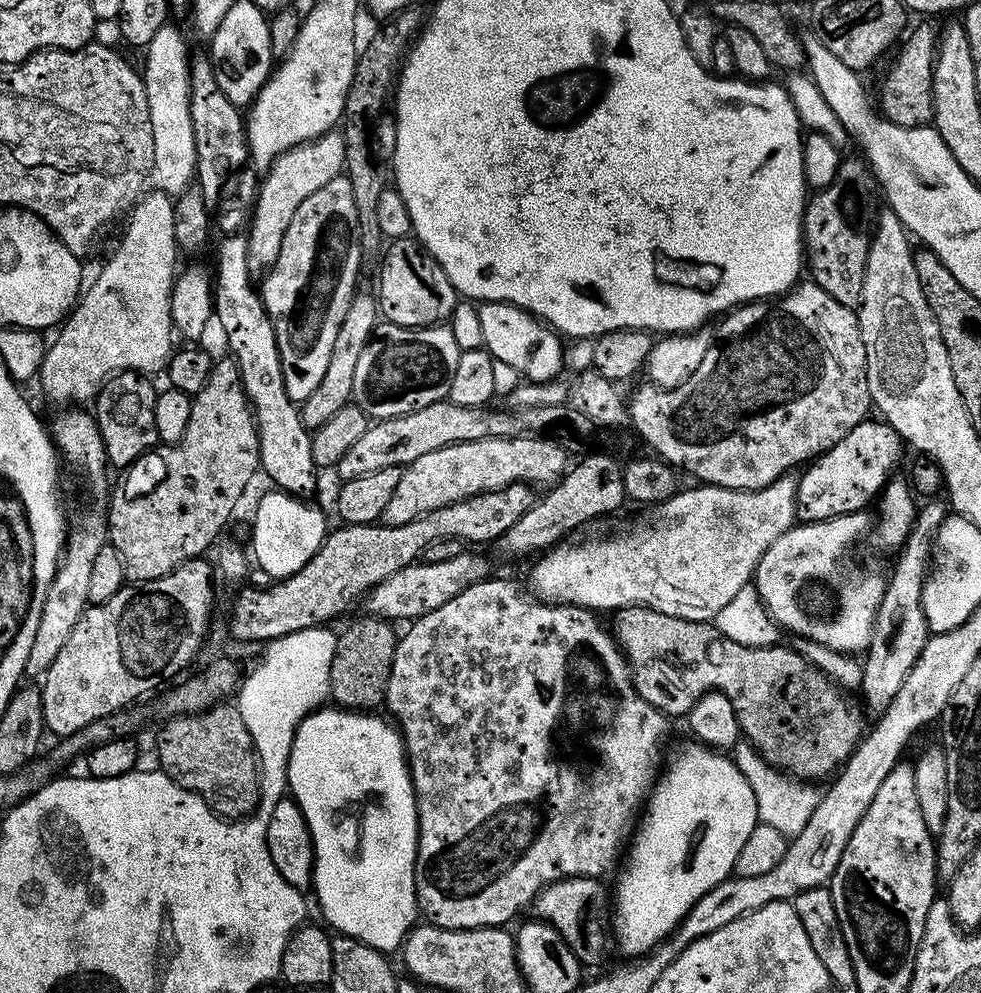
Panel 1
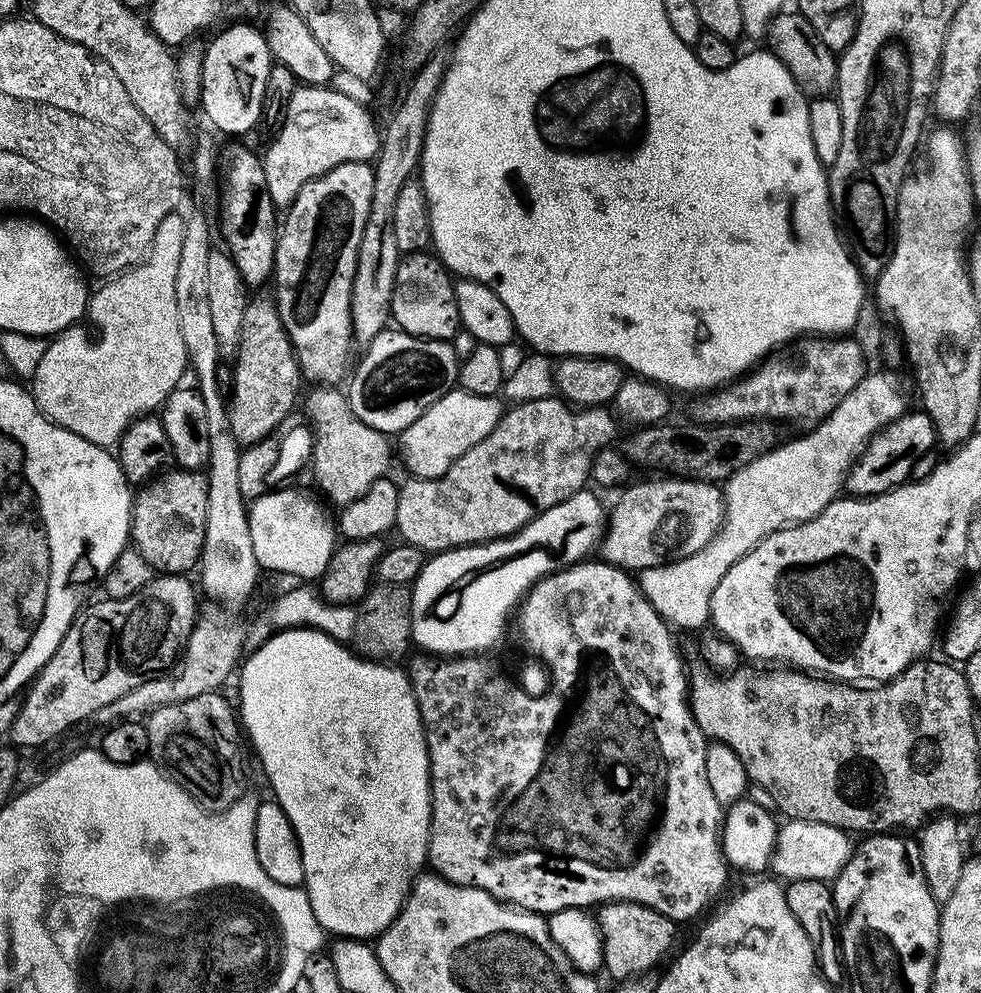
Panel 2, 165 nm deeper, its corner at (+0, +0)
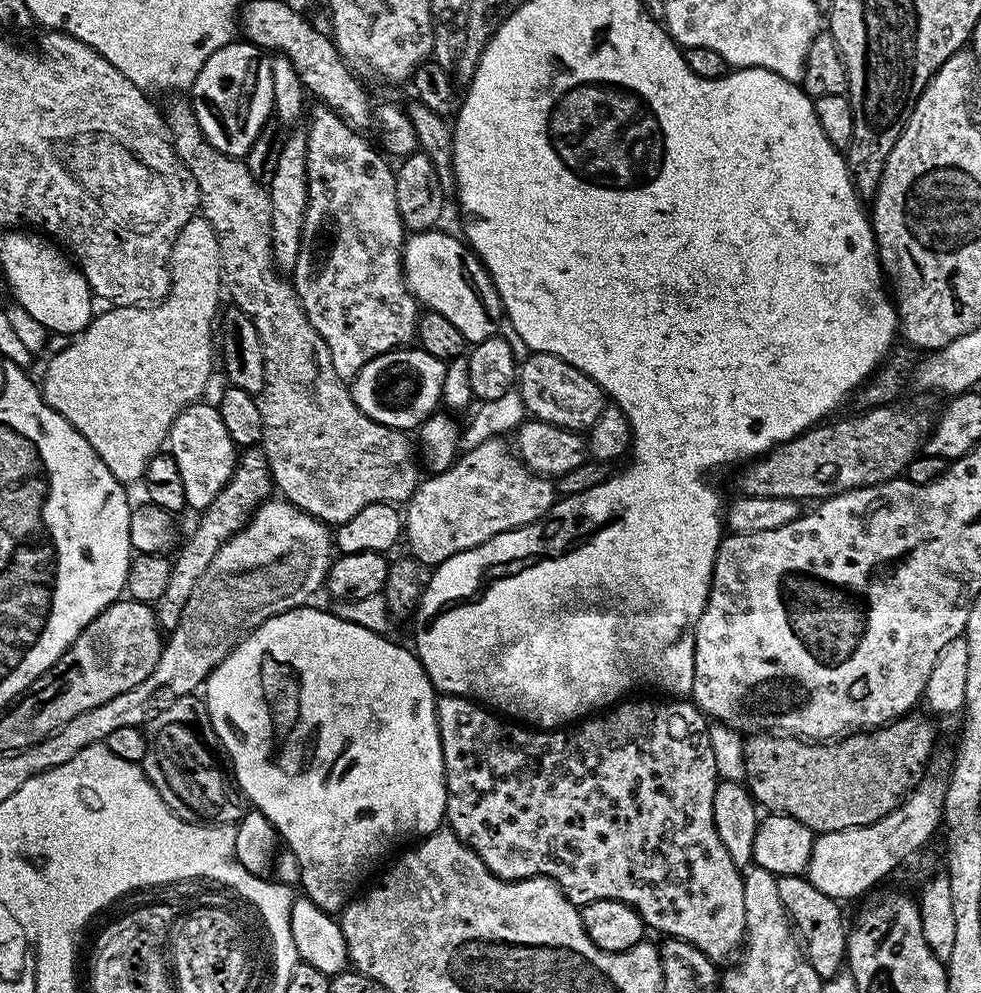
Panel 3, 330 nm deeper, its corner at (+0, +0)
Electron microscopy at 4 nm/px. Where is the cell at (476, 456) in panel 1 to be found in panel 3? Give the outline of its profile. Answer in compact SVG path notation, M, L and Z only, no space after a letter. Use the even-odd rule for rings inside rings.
M506 440L482 442L457 455L445 472L417 483L402 512L407 551L417 564L446 562L446 558L482 546L498 534L541 520L552 509L558 499L555 483L530 471Z

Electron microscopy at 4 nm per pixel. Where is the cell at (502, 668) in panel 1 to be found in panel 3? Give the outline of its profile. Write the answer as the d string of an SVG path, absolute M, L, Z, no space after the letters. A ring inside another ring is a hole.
M441 695L436 701L436 721L438 722L438 734L440 735L442 758L444 759L444 781L446 782L446 790L448 791L446 810L444 811L447 827L451 828L452 833L454 833L463 844L470 846L470 850L474 850L474 854L478 854L478 858L482 858L482 862L486 862L488 869L498 878L502 878L503 880L528 880L531 876L546 876L563 890L564 897L569 902L577 906L583 906L590 902L598 902L599 900L626 902L644 919L645 925L647 925L651 931L653 928L656 932L665 932L663 934L665 937L690 942L694 946L698 946L698 950L705 952L713 962L728 960L732 955L735 957L737 953L741 951L742 945L746 940L746 898L744 897L744 877L742 875L742 869L736 865L734 858L730 858L730 854L726 854L726 846L722 846L722 838L718 838L718 830L714 830L714 790L718 783L718 777L715 768L714 751L710 744L710 734L708 733L708 727L710 725L709 717L705 716L704 713L696 707L695 703L688 698L664 699L665 701L632 699L633 698L625 699L623 702L609 707L603 714L596 714L591 718L581 719L575 726L565 726L559 730L533 730L531 727L521 726L519 723L509 722L507 719L501 718L495 711L481 706L475 700L469 700L467 696Z

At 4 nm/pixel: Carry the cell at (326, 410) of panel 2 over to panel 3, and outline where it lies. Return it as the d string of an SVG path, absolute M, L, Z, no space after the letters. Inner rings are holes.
M187 99L174 101L168 112L166 108L163 118L173 150L186 170L190 170L198 186L199 211L216 231L223 287L227 295L228 292L232 295L231 303L244 311L250 322L254 322L254 330L258 330L258 338L262 342L262 358L266 366L266 382L258 397L264 431L262 451L272 471L275 491L289 504L329 526L345 524L354 518L354 514L358 514L358 510L362 510L362 506L403 505L412 496L418 483L418 460L415 455L412 457L413 441L411 444L401 429L382 426L382 422L374 422L374 418L362 414L354 402L349 385L334 370L334 362L326 342L322 342L322 334L310 326L310 318L306 318L302 310L295 287L282 278L272 257L267 187L254 182L243 159L227 156L210 146Z

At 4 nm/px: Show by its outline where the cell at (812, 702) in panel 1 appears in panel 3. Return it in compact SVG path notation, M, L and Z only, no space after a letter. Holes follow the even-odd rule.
M909 714L907 716L901 716L899 720L892 720L882 728L854 732L851 736L845 736L831 742L809 742L794 736L769 734L767 732L757 732L749 735L747 739L743 741L745 758L744 780L746 781L746 787L748 791L751 792L754 799L756 799L756 803L761 809L768 808L764 810L778 816L794 818L798 822L802 822L802 826L806 826L813 834L861 828L867 824L878 822L882 818L886 818L886 814L890 814L895 808L900 807L900 805L919 788L920 781L925 779L926 773L929 771L929 769L927 770L928 763L931 762L932 751L936 748L936 728L927 720L927 718L929 719L927 715L924 715L925 717L916 715L917 714Z

